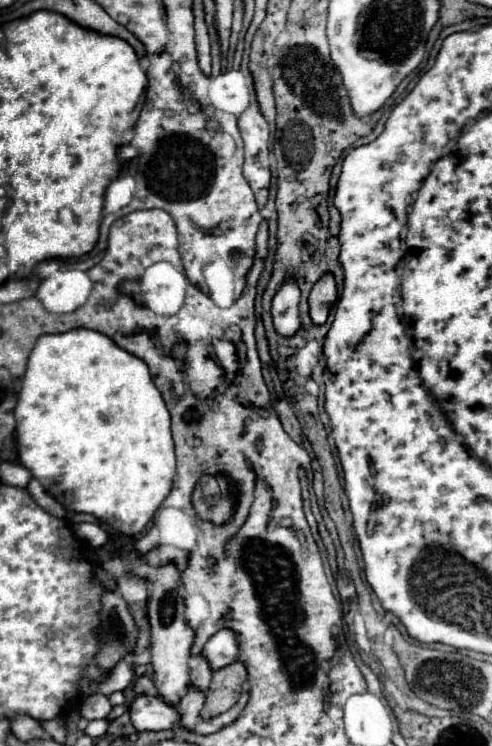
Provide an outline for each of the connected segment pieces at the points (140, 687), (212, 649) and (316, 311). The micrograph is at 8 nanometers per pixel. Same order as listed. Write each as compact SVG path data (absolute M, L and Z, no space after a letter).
M138 676L132 688L134 688L136 694L148 694L148 696L156 696L156 694L158 694L154 682L152 682L148 676Z
M224 628L214 634L204 646L204 658L208 658L208 666L212 666L212 670L232 664L238 658L238 640L234 632Z
M324 274L312 288L308 306L310 306L310 318L314 324L324 324L328 318L330 308L336 302L336 282L332 274Z

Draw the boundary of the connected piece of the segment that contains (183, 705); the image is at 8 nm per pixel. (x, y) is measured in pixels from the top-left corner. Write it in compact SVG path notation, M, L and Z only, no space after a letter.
M194 686L188 688L188 694L182 698L178 710L180 710L180 726L184 730L194 730L194 724L198 722L200 718L200 710L202 710L202 704L204 704L204 692L196 690Z

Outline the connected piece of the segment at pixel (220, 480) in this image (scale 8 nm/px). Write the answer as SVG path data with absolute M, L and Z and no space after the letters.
M204 474L196 484L192 504L202 520L210 520L214 524L228 522L236 504L230 480L224 474Z

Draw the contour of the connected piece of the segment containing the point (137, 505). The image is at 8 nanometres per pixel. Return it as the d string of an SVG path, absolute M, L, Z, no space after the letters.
M76 328L76 330L64 332L64 334L44 334L36 340L36 346L28 358L28 368L26 368L26 374L22 380L22 390L20 390L16 410L14 410L14 418L16 418L16 432L18 432L22 466L26 466L30 470L30 474L42 482L44 490L54 500L58 500L64 506L64 510L92 514L98 520L104 520L106 524L116 528L118 532L134 536L138 532L146 530L154 512L160 508L160 504L164 502L164 498L172 490L172 482L176 476L176 458L174 458L174 442L172 442L172 434L170 434L170 414L166 410L166 404L164 404L160 392L152 384L148 366L140 358L118 348L108 336L104 336L96 330Z

